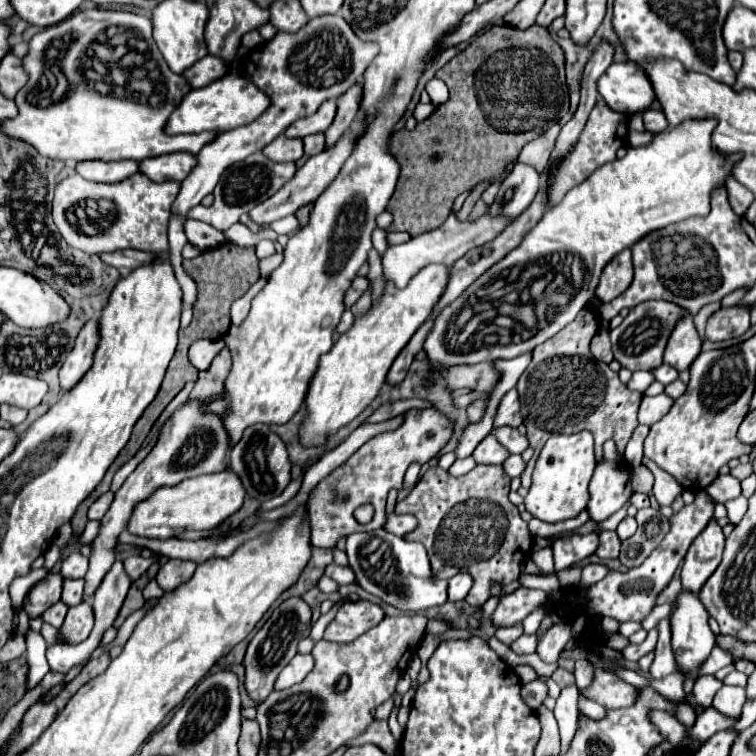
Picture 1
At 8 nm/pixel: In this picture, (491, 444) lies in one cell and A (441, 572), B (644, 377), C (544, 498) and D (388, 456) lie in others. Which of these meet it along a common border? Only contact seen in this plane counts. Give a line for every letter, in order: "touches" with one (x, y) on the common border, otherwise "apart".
A: touches (489, 463)
B: apart
C: apart
D: apart

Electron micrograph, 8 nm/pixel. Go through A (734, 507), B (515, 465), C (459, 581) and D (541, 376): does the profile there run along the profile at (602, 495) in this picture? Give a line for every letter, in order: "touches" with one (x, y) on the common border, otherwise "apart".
A: apart
B: apart
C: apart
D: touches (603, 451)

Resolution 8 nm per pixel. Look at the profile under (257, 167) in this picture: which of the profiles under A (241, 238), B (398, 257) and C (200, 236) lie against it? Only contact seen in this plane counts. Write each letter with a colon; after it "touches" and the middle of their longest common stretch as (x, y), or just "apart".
A: touches (230, 226)
B: apart
C: touches (206, 223)

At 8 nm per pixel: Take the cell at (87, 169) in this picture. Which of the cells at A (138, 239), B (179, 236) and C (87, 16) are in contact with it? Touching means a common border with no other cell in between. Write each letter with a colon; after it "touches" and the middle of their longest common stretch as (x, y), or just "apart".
A: touches (103, 182)
B: apart
C: touches (106, 160)

